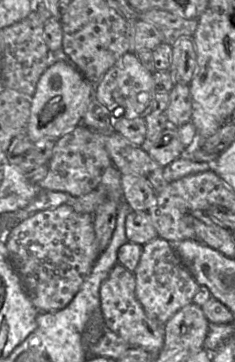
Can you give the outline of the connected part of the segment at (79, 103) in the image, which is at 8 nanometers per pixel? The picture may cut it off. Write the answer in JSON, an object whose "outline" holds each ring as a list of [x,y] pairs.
{"outline":[[[57,61],[41,75],[32,96],[26,134],[32,142],[41,139],[57,140],[82,124],[84,114],[94,95],[95,86],[73,65]]]}

